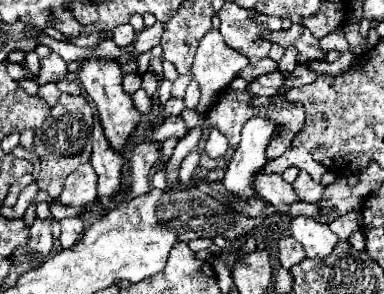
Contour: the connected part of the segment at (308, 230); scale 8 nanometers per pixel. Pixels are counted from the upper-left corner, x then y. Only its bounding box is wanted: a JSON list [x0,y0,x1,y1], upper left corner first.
[290,216,338,260]

